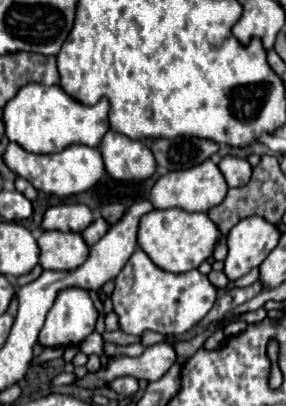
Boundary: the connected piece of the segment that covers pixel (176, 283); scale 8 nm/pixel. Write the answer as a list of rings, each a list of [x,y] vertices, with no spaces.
[[[137,248],[125,268],[115,278],[115,290],[111,294],[113,310],[119,314],[121,330],[141,336],[145,330],[161,332],[165,336],[181,336],[191,330],[215,304],[217,288],[199,270],[183,274],[171,274],[157,268],[149,256]]]

